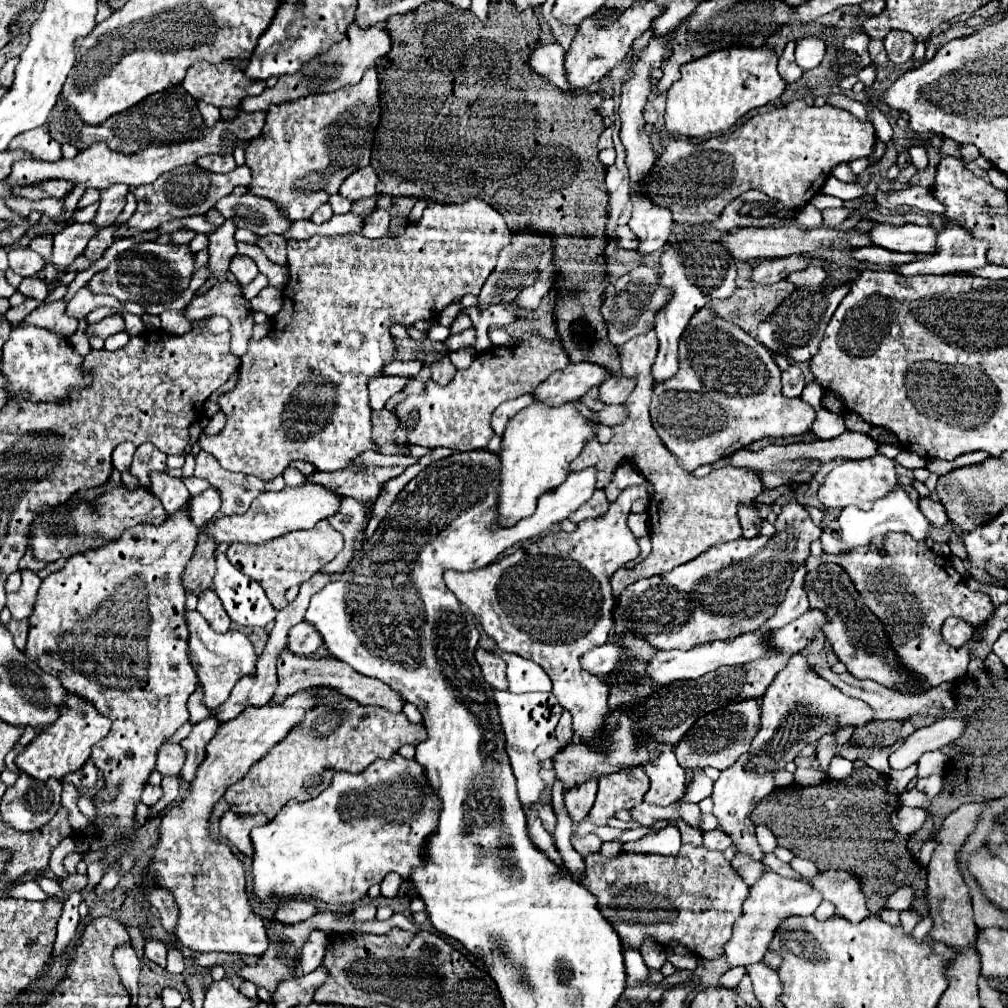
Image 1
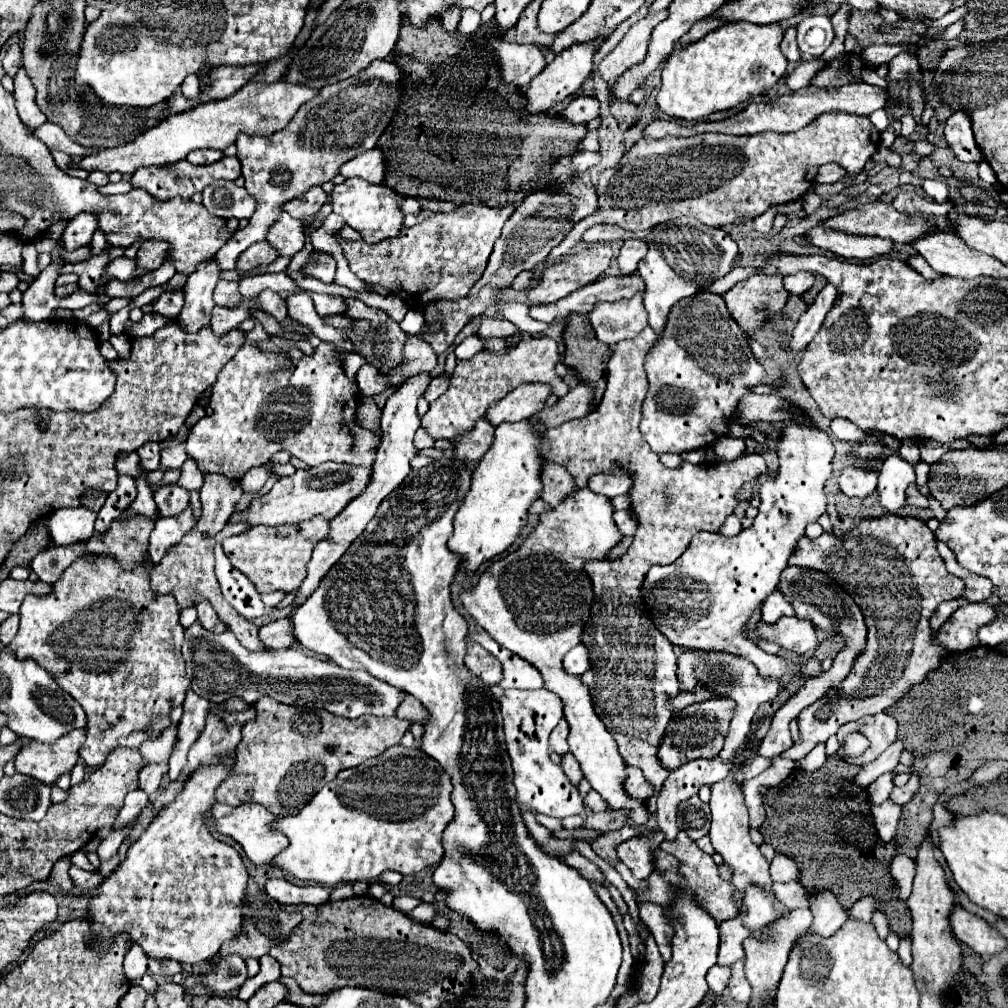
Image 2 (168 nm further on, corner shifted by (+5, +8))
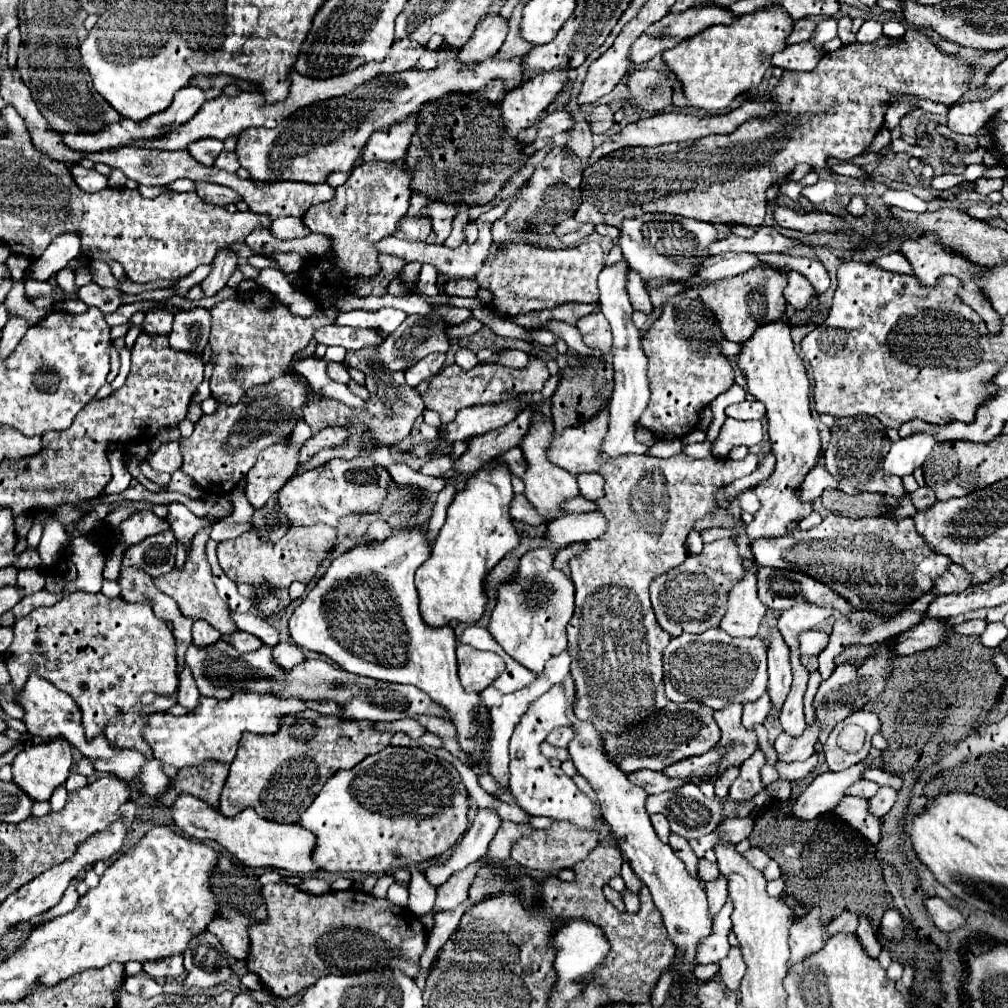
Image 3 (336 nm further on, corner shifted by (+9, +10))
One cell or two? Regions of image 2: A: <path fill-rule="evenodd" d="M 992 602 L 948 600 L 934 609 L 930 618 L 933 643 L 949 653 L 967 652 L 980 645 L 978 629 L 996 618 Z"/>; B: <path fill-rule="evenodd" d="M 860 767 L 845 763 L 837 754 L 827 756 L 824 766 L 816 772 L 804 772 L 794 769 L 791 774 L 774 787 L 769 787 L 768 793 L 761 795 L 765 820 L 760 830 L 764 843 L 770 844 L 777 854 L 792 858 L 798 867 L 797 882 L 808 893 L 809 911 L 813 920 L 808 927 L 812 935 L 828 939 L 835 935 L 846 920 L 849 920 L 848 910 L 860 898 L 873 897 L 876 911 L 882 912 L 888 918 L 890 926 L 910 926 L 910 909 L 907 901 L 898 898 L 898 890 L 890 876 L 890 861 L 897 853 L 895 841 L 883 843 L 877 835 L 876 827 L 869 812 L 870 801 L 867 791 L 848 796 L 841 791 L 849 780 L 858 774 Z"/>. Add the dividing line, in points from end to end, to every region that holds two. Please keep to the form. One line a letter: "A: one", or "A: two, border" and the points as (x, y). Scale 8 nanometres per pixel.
A: two, border (962, 602), (940, 627), (933, 632)
B: two, border (810, 898), (816, 892), (827, 889), (846, 911)

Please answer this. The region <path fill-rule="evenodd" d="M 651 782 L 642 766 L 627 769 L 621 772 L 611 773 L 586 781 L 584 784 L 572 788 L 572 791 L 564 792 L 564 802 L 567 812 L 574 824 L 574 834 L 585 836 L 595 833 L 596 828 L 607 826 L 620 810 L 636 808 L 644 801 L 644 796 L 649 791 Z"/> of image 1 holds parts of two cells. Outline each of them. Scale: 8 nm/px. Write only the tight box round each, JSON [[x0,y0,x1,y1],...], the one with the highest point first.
[[574,766,651,836],[564,779,598,826]]

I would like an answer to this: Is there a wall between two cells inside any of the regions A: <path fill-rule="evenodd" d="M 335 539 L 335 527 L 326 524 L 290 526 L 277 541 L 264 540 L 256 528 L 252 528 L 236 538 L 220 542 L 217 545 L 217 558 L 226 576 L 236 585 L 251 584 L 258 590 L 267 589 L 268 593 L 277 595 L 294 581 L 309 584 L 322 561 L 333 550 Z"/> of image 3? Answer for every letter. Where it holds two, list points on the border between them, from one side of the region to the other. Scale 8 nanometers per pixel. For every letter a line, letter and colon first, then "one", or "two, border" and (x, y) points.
A: one

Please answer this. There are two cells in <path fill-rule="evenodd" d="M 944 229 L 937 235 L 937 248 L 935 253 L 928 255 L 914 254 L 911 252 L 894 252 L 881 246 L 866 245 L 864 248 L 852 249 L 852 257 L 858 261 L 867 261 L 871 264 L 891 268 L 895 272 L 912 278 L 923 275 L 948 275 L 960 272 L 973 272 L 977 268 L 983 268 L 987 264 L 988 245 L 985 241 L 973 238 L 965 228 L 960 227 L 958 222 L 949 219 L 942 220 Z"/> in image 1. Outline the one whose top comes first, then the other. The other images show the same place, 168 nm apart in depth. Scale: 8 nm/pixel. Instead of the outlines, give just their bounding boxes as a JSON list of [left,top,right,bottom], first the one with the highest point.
[[894,219,988,278],[852,245,924,269]]

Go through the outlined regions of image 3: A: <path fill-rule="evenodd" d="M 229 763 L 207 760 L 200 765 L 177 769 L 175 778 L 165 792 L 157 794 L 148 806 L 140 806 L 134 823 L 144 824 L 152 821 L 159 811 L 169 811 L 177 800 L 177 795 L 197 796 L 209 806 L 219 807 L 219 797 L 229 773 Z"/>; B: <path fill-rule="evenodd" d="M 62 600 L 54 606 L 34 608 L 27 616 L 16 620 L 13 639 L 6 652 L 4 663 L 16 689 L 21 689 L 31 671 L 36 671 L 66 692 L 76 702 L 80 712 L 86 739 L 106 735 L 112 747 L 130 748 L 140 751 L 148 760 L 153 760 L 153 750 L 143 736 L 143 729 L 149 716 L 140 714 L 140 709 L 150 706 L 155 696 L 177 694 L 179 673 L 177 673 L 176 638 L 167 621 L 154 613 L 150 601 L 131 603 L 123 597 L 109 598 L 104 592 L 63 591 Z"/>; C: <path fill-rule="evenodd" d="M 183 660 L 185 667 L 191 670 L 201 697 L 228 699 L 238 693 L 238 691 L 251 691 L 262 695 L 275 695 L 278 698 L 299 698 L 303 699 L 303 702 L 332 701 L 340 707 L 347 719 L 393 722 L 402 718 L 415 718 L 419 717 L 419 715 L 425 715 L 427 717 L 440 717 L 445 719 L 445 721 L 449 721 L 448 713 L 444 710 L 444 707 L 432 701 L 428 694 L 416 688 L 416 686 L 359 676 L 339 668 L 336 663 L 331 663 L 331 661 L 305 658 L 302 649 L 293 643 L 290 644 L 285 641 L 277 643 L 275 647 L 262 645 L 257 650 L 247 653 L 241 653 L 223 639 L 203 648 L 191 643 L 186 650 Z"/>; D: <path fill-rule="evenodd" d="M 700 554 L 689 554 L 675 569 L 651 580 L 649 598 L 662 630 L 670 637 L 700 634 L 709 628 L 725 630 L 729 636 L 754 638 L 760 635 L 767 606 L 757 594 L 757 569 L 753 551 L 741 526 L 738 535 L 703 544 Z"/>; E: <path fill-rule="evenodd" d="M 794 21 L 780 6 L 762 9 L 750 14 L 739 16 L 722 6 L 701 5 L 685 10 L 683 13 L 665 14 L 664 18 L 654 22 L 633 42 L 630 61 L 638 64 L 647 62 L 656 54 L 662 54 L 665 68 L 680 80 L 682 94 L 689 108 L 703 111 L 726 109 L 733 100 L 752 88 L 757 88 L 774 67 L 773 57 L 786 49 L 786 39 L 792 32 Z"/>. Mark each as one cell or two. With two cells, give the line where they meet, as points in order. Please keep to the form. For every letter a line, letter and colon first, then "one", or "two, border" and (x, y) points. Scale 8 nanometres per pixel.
A: one
B: two, border (155, 695), (151, 691), (147, 692), (127, 711), (114, 716), (105, 725), (103, 733)
C: two, border (273, 647), (272, 657), (279, 665), (291, 668), (296, 663), (305, 660)
D: two, border (735, 537), (744, 576), (727, 595), (727, 607), (720, 626)
E: two, border (739, 16), (728, 24), (717, 23), (710, 25), (661, 53)

